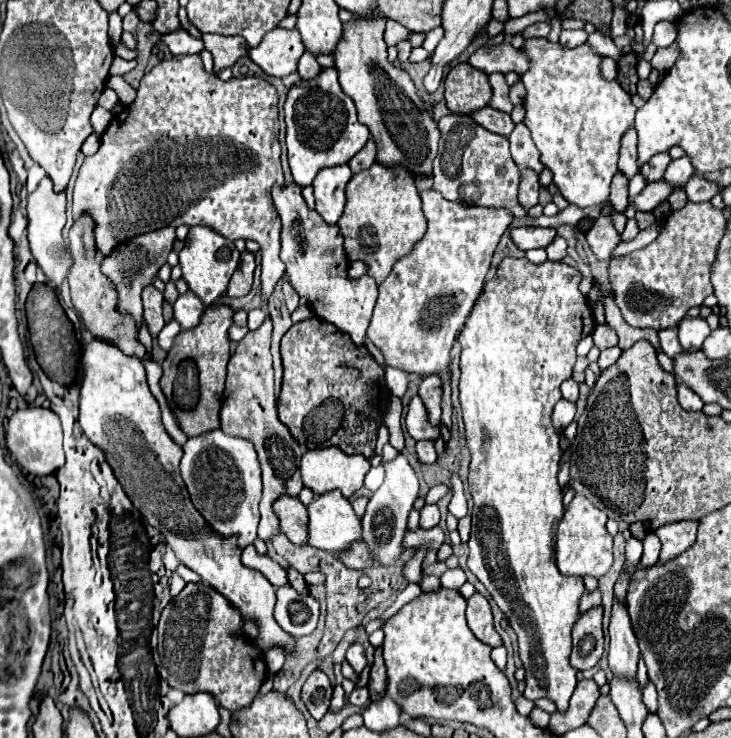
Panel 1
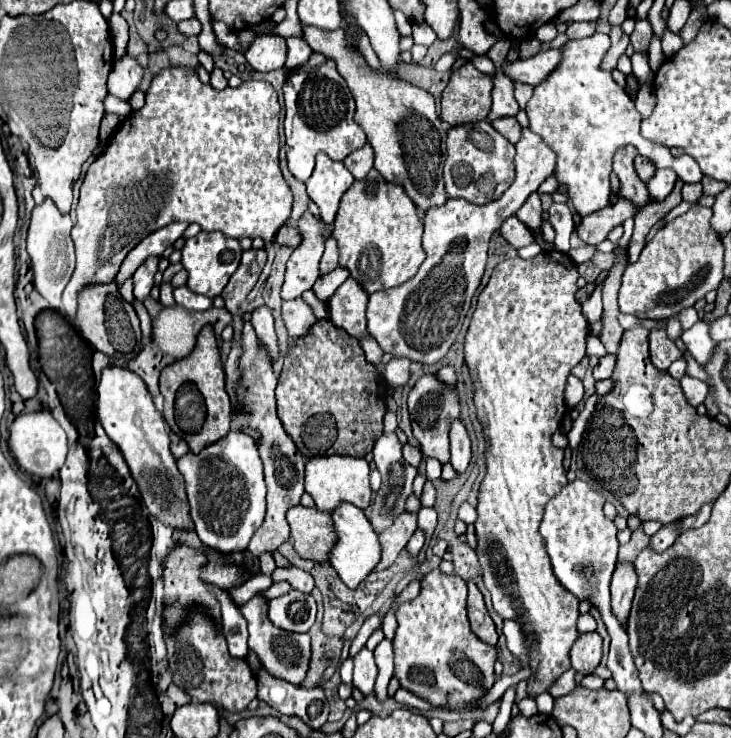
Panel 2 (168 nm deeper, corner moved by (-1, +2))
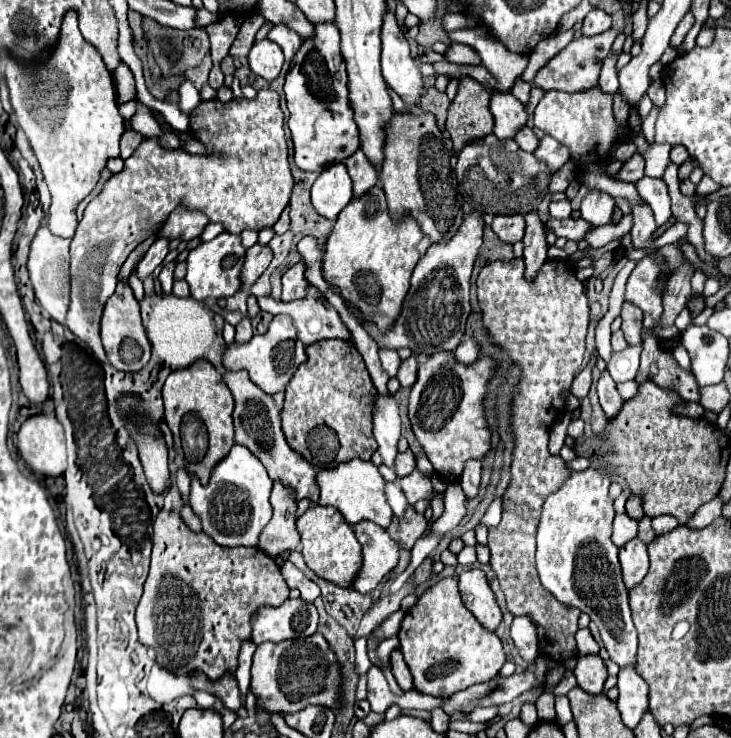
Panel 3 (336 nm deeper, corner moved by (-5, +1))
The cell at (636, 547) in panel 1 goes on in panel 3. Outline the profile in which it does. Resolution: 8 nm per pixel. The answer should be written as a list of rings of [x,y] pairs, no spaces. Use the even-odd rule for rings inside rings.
[[[618,514],[614,518],[614,534],[612,540],[616,542],[616,546],[624,546],[626,542],[630,542],[636,536],[638,530],[638,522],[632,520],[628,514]]]

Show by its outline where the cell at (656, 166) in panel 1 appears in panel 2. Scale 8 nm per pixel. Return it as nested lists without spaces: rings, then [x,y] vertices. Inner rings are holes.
[[[638,155],[634,159],[634,169],[636,169],[636,173],[638,173],[638,177],[642,181],[648,181],[654,175],[654,165],[646,157],[642,157],[642,155]]]

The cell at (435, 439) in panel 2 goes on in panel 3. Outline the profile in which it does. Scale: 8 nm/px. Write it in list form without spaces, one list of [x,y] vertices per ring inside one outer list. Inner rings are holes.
[[[436,352],[428,356],[428,360],[418,368],[418,380],[410,390],[410,422],[412,430],[424,448],[428,460],[434,466],[434,472],[448,482],[456,482],[460,478],[460,470],[468,458],[482,458],[490,450],[490,432],[484,422],[482,400],[486,394],[486,382],[492,376],[492,360],[482,358],[470,366],[456,364],[452,352]]]

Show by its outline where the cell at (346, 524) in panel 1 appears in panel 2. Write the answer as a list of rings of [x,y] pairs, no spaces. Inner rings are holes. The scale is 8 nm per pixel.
[[[344,503],[340,505],[338,509],[332,511],[332,519],[334,519],[334,527],[336,527],[336,533],[338,533],[338,543],[334,545],[332,553],[330,553],[330,563],[332,567],[336,569],[338,577],[352,589],[356,589],[370,573],[372,569],[378,565],[380,561],[380,555],[382,555],[382,547],[380,547],[380,541],[378,541],[378,535],[376,531],[372,529],[370,521],[366,519],[364,511],[350,505],[350,503]]]

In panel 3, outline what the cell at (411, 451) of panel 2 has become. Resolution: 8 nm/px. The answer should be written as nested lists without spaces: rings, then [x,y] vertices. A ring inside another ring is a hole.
[[[406,450],[402,454],[398,454],[396,458],[396,474],[402,478],[406,474],[410,474],[416,468],[416,456],[412,450]]]

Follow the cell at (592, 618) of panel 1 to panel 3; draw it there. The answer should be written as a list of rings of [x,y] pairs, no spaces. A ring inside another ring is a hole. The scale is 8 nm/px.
[[[586,654],[586,656],[578,658],[574,676],[576,676],[580,688],[584,688],[590,694],[600,694],[604,680],[608,678],[608,672],[606,672],[604,660],[598,654]]]

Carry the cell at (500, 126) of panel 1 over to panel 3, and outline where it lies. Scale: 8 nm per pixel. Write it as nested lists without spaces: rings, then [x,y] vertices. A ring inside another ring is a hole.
[[[524,126],[520,132],[516,132],[514,140],[516,140],[518,146],[520,146],[522,150],[526,150],[526,152],[534,152],[536,146],[538,146],[538,138],[534,136],[534,132],[532,132],[528,126]]]

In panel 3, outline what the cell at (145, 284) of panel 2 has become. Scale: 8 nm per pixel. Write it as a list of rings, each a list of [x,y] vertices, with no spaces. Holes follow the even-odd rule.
[[[158,238],[150,246],[150,250],[146,252],[146,256],[140,260],[140,264],[136,268],[136,276],[140,280],[146,280],[148,276],[152,276],[154,268],[158,268],[162,264],[162,260],[166,258],[166,254],[168,254],[168,240],[166,238]]]

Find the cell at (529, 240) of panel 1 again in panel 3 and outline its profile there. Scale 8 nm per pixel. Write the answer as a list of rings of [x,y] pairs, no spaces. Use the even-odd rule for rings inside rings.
[[[512,214],[512,216],[496,216],[492,220],[492,230],[498,234],[502,242],[516,244],[524,238],[524,216]]]

